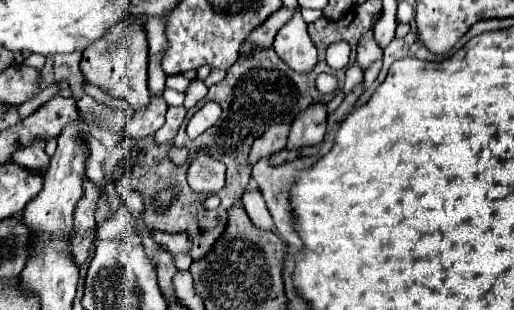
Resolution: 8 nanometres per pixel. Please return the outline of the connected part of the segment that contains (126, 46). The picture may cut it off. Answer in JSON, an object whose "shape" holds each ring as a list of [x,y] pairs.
{"shape":[[[135,20],[135,24],[119,24],[93,46],[83,52],[81,70],[87,76],[87,82],[95,84],[111,98],[121,98],[131,104],[133,112],[145,110],[149,106],[149,90],[147,90],[147,54],[145,54],[145,32],[143,24]]]}

